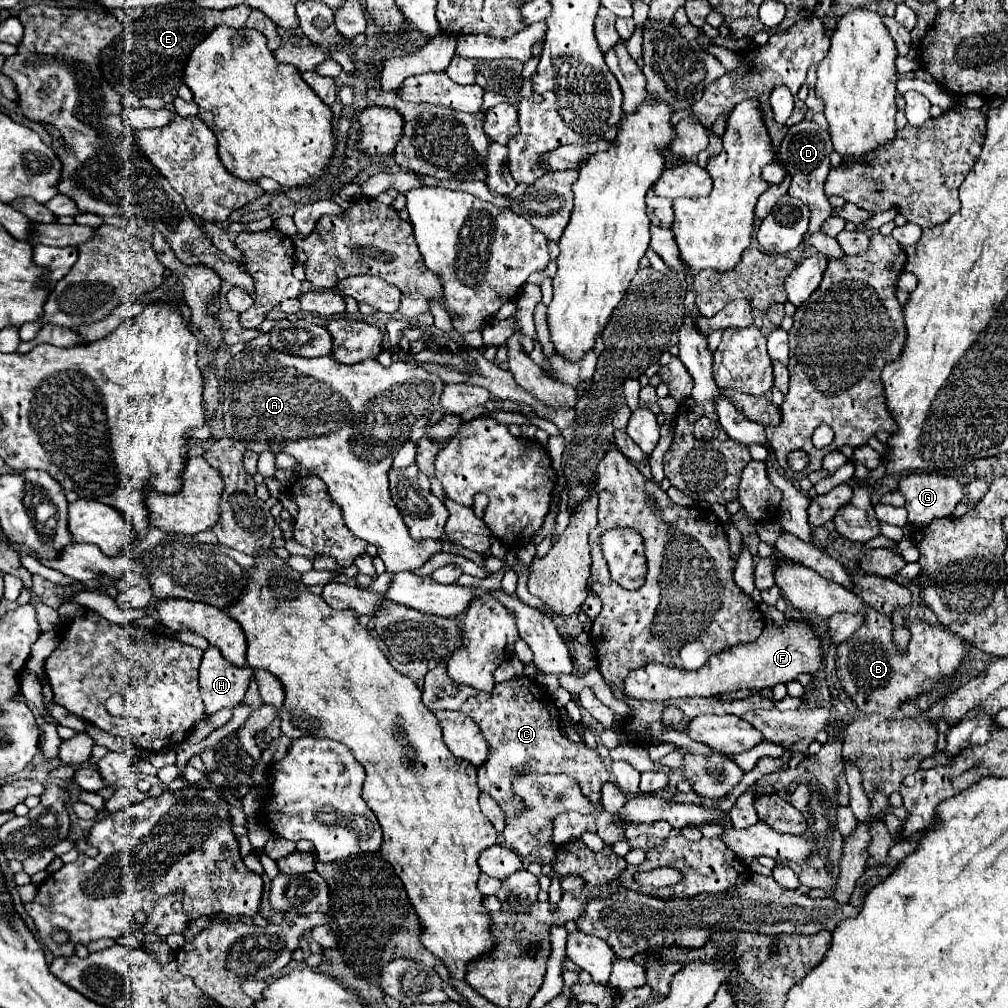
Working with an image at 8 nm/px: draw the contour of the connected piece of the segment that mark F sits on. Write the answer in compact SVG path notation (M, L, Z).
M787 620L783 628L765 628L757 642L739 644L731 650L723 650L709 658L709 662L695 672L677 670L661 664L641 666L631 670L625 678L623 694L637 700L669 700L685 696L717 696L723 692L737 690L761 690L771 688L779 682L787 684L799 674L813 674L823 668L821 662L821 640L815 630L803 620Z

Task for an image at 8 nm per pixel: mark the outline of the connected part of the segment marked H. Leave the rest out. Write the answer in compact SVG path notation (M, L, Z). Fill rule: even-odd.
M209 646L199 668L199 686L205 712L213 714L217 710L235 708L241 704L251 676L253 668L229 664L217 648Z

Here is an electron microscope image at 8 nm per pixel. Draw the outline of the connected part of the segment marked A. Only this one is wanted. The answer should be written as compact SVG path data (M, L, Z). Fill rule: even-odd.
M269 346L247 348L235 354L227 362L223 422L225 422L225 432L235 440L239 440L247 450L253 450L257 454L269 448L273 452L283 450L295 456L301 466L313 468L315 476L319 476L329 486L331 498L343 508L343 518L347 528L357 538L363 538L365 542L377 546L379 558L383 560L385 568L389 572L401 572L401 570L413 572L421 568L435 552L441 552L441 542L411 540L409 530L391 500L387 472L393 464L393 454L405 442L405 432L411 432L413 428L423 428L429 422L431 414L441 410L439 398L443 386L445 384L441 378L437 378L437 374L429 374L419 364L393 362L391 366L381 366L377 360L369 360L345 366L329 356L297 358L293 354L271 350ZM307 428L329 428L329 432L313 436L313 432L307 432ZM277 436L305 436L305 438L297 438L291 442L281 440L277 444Z

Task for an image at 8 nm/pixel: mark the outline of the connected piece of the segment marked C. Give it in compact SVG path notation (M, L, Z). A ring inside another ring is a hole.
M441 662L425 676L423 704L429 710L449 708L455 712L463 712L475 720L491 748L489 760L477 772L479 788L491 794L507 816L525 810L521 798L517 798L511 790L511 780L515 776L533 772L567 774L579 782L583 794L591 802L601 800L601 786L611 780L597 750L591 750L585 744L575 744L565 736L551 694L543 686L535 684L533 678L521 676L505 680L495 684L491 692L479 692L471 686L455 684L445 672L445 662Z

